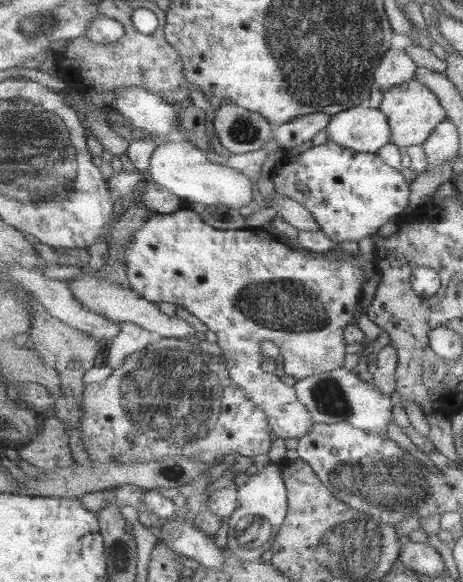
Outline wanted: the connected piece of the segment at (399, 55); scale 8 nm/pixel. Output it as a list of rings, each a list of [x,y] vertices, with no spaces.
[[[393,47],[381,63],[376,79],[381,86],[381,92],[386,95],[398,85],[417,80],[419,70],[419,65],[409,56],[406,49]]]

